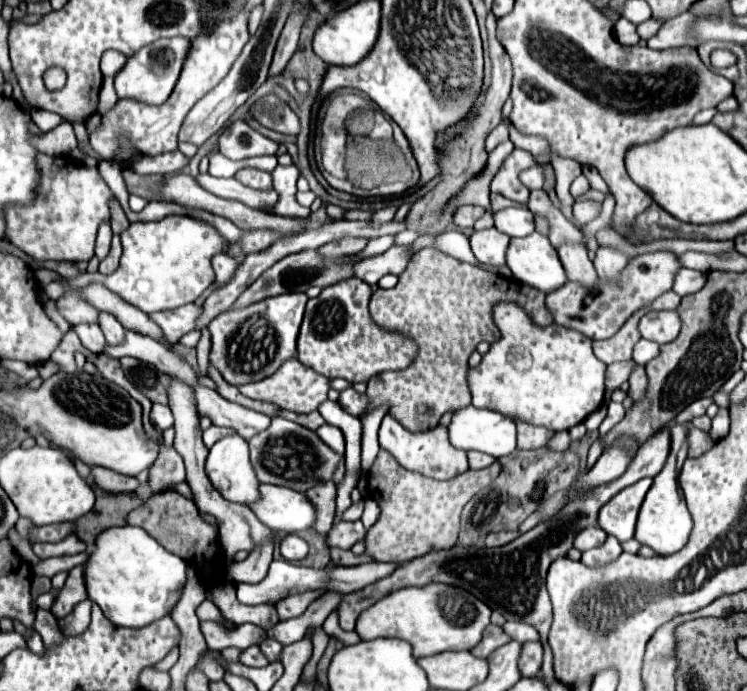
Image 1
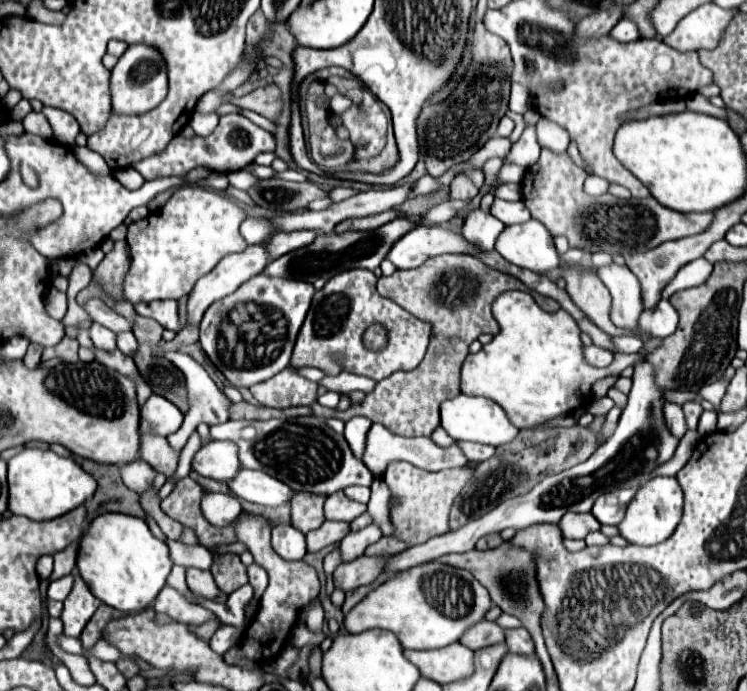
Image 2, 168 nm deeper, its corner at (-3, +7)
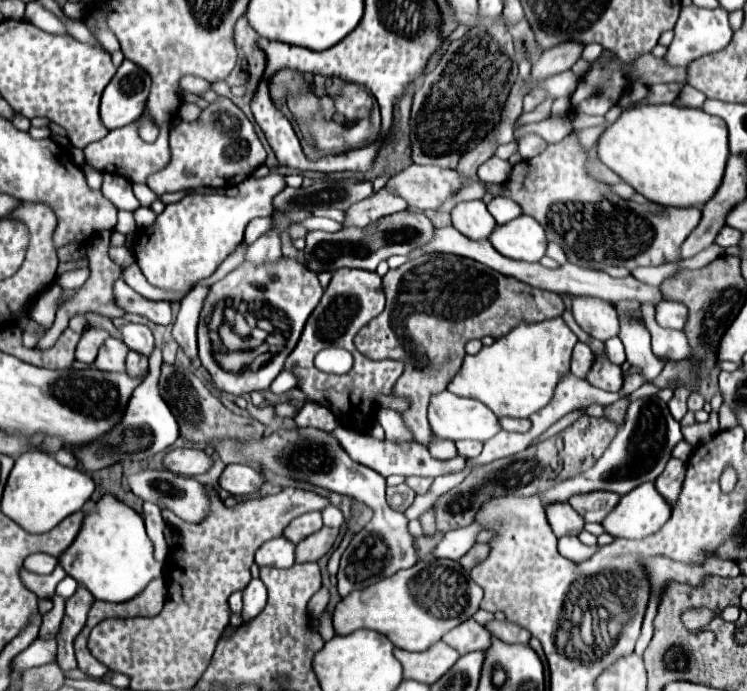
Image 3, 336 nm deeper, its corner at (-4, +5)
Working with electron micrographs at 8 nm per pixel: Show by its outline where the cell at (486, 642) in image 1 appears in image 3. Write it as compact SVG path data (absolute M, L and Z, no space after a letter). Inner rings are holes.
M468 619L458 627L450 629L442 637L442 641L454 647L460 655L464 655L470 651L486 651L486 647L490 647L490 637L492 635L486 631L486 627L482 627L474 619Z

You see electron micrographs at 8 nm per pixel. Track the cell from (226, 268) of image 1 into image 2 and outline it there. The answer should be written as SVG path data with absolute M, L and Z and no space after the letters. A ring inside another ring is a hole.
M249 245L243 253L231 253L231 255L223 257L217 263L217 267L211 273L207 273L205 277L201 277L197 281L197 285L193 287L193 293L189 295L189 305L187 305L187 309L189 309L189 323L197 325L211 303L215 303L215 301L231 295L241 283L245 283L247 279L259 275L265 269L267 263L269 263L269 255L265 253L263 245Z

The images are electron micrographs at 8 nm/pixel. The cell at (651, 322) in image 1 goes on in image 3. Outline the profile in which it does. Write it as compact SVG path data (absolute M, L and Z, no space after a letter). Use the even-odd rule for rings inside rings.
M662 301L656 307L656 321L660 327L684 329L688 319L688 309L678 301Z

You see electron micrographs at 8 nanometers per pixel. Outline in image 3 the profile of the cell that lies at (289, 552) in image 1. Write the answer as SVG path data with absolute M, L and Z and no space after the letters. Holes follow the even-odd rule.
M284 537L270 539L256 551L256 565L258 567L278 567L278 569L292 567L294 549L296 549L294 543L290 543Z

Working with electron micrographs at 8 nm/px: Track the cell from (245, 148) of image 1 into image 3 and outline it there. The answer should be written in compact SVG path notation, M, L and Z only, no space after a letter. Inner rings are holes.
M218 97L206 109L202 109L200 117L192 123L180 123L170 132L171 150L170 165L148 179L148 187L156 195L186 191L194 187L234 187L242 183L246 177L254 173L256 167L264 165L266 151L254 131L254 125L246 119L246 115L226 97Z

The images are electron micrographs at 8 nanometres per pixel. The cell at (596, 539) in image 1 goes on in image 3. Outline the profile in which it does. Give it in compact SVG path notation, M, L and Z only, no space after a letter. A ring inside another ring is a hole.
M548 503L544 511L556 537L578 535L584 529L584 519L568 503Z

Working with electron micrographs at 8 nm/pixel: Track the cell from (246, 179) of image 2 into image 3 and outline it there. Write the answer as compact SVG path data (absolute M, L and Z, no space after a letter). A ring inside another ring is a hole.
M270 173L264 179L248 177L242 181L238 197L226 197L218 193L186 195L178 203L166 205L152 227L142 229L134 249L136 263L150 285L166 291L190 291L198 281L210 277L218 265L242 243L244 229L254 217L272 215L274 195L278 195L286 184L300 188L302 183L300 174L286 176L284 181L284 175ZM202 211L206 217L200 217Z

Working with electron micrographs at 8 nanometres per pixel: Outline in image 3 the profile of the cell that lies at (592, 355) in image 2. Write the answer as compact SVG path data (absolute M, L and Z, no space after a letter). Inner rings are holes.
M578 341L576 347L574 347L574 351L572 351L570 371L572 371L574 375L578 375L578 377L584 379L584 377L586 377L586 369L588 369L592 363L594 363L594 355L592 355L590 347Z

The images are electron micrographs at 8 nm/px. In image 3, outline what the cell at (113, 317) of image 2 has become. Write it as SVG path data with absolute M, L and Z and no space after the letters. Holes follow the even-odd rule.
M128 323L124 325L122 329L122 335L124 335L124 343L140 353L140 355L146 355L150 357L152 351L154 351L154 337L152 337L152 331L146 327L146 325L134 325L134 323Z

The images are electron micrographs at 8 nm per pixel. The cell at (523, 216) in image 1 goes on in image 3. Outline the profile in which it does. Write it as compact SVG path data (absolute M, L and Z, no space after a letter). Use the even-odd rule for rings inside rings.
M494 197L494 199L488 203L488 211L490 211L490 215L496 219L498 225L508 223L508 221L516 219L518 215L522 215L520 205L514 203L512 199L506 199L506 197Z

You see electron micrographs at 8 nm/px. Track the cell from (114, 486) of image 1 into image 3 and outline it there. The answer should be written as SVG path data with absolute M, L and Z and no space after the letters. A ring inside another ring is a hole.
M146 469L146 471L130 475L128 485L130 485L132 493L138 495L140 499L158 505L160 509L170 509L186 523L202 523L210 513L210 497L206 493L206 487L202 483L198 483L194 477L174 475L166 469L160 469L160 471Z

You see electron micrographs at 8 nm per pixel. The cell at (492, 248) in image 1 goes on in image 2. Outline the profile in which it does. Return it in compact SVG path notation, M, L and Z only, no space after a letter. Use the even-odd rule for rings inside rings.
M475 209L465 217L461 235L475 247L479 247L483 251L493 251L495 241L503 229L505 229L505 225L499 219L495 219L491 213Z

